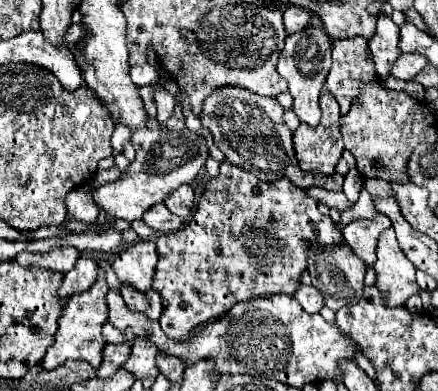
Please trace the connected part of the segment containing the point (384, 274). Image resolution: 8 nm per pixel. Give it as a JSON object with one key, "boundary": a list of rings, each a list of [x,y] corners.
{"boundary":[[[393,228],[381,232],[377,242],[377,262],[373,264],[377,274],[375,286],[385,296],[385,306],[403,306],[409,296],[417,294],[419,286],[415,282],[415,266],[401,252]]]}

